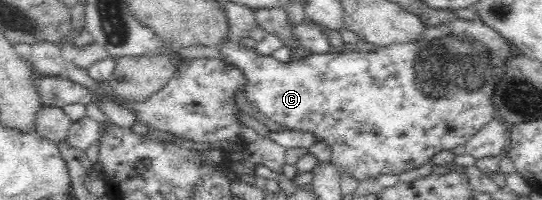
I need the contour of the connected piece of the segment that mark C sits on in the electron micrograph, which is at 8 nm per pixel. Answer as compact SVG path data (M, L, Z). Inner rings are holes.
M454 18L453 20L439 23L436 25L427 26L426 29L413 40L405 42L390 42L388 45L376 46L374 49L368 49L364 52L362 49L356 49L350 51L349 49L342 48L339 52L326 52L326 53L313 53L308 54L302 59L294 59L292 61L281 62L274 59L271 55L260 55L255 49L244 46L239 37L231 36L231 38L219 45L220 53L224 57L224 61L233 64L244 76L245 82L243 83L244 97L251 103L256 109L258 109L260 115L270 123L278 123L282 129L290 129L290 131L296 131L300 133L310 133L317 141L322 141L326 145L330 145L332 149L332 164L337 167L338 172L342 175L350 175L352 179L359 181L366 181L366 179L372 179L378 177L378 175L397 175L406 171L410 172L412 169L418 169L422 165L426 165L428 162L432 162L432 157L442 153L444 151L452 151L454 147L458 145L466 145L480 129L490 124L490 121L496 119L496 106L492 102L492 95L498 87L498 83L502 81L504 73L506 73L506 65L508 61L519 55L520 51L512 43L504 39L496 30L488 27L485 23L482 23L480 18L472 19L468 21L462 18Z

